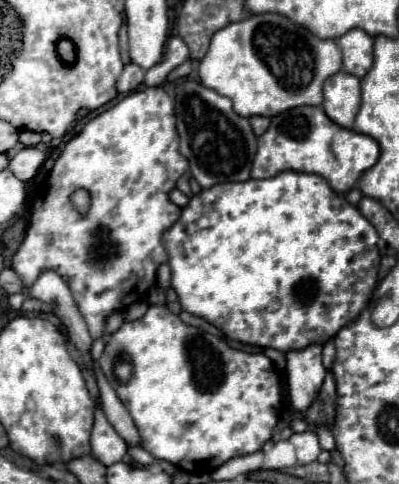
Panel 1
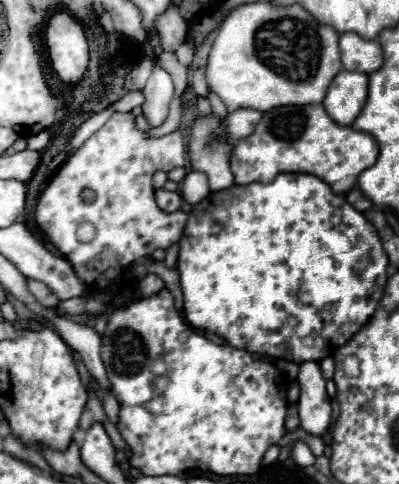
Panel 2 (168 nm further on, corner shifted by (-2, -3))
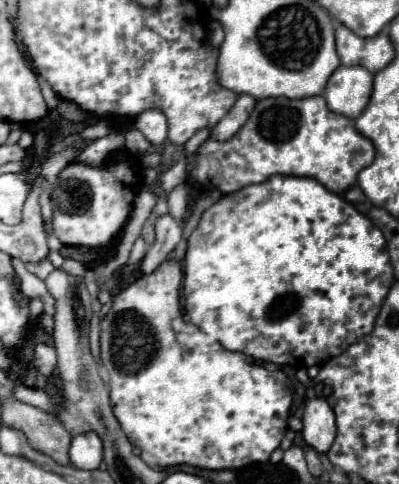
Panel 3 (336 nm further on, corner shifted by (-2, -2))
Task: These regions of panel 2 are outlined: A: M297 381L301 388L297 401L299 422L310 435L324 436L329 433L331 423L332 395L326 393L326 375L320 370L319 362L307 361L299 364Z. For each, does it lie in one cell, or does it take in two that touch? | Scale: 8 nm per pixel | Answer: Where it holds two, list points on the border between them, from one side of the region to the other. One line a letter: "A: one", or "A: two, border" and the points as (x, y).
A: one

